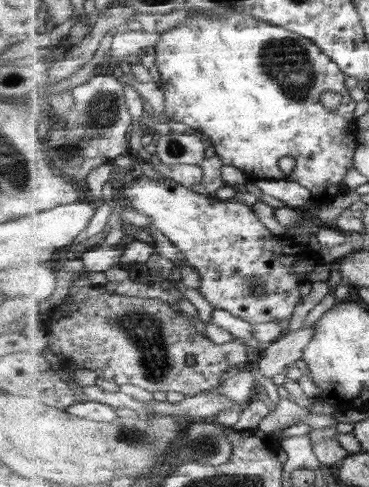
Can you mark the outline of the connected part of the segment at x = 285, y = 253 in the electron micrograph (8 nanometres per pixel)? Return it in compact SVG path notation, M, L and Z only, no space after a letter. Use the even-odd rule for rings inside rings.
M140 177L139 181L127 184L117 192L117 197L128 201L140 214L150 218L150 223L158 229L186 257L184 264L190 265L200 275L199 293L214 309L232 312L250 324L282 322L289 323L300 303L300 287L309 282L307 276L295 272L295 264L311 259L312 254L306 245L294 243L286 235L274 235L273 231L258 217L253 204L237 198L218 199L204 196L170 178L150 179Z

